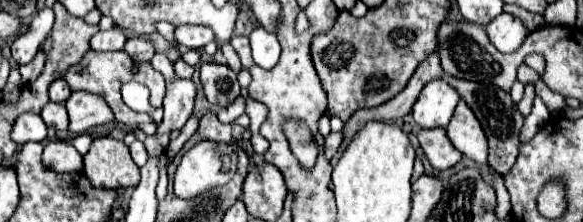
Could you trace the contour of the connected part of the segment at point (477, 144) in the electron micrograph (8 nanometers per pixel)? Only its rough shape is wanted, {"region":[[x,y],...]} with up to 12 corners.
{"region":[[465,101],[447,135],[465,157],[489,167],[487,137]]}

